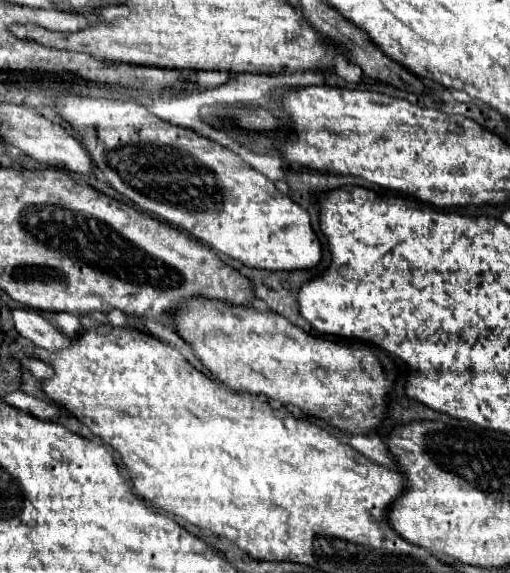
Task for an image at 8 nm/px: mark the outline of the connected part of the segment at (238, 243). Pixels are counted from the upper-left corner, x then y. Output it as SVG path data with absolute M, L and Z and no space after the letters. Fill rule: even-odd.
M66 93L64 105L58 113L84 135L84 147L96 167L108 177L110 185L128 197L138 209L160 217L246 267L266 271L300 271L314 269L322 261L322 243L312 229L308 211L296 205L290 195L280 193L264 173L250 167L238 153L204 135L198 135L194 129L170 125L134 101L88 99Z

